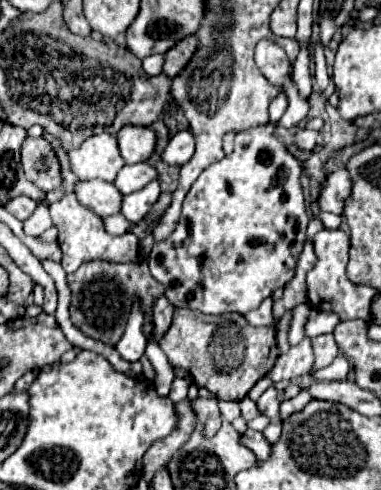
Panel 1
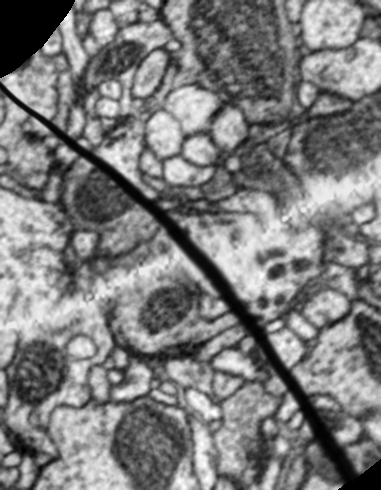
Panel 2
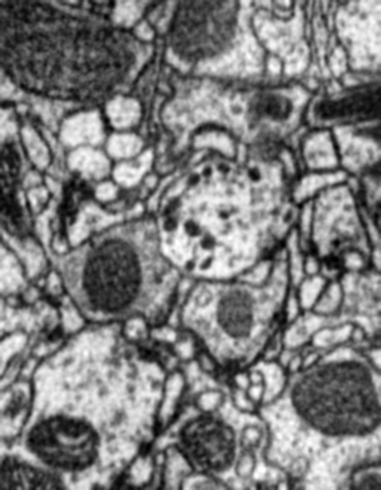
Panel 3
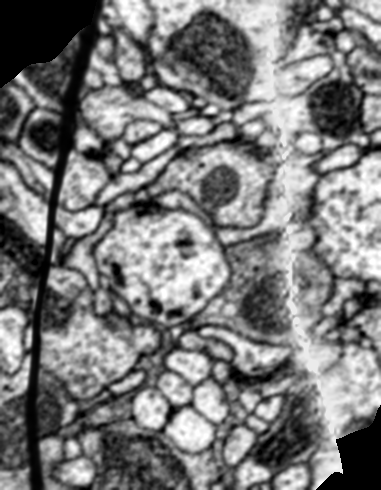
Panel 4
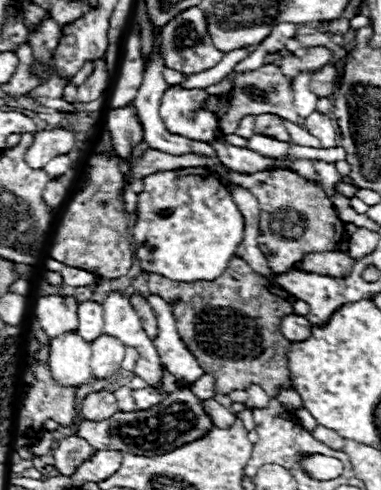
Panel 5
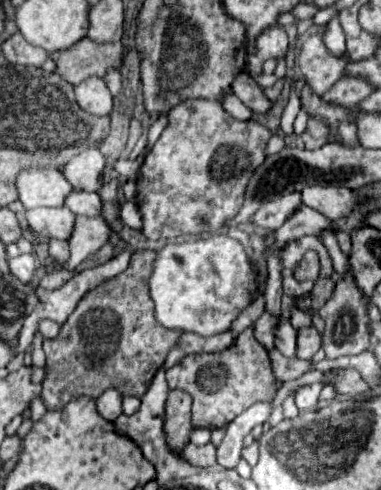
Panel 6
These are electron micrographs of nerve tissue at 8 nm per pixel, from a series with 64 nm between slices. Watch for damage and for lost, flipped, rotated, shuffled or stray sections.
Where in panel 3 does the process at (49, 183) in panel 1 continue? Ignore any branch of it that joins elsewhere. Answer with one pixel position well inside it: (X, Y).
(40, 155)

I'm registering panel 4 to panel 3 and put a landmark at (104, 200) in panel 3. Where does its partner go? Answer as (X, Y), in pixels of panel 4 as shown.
(225, 359)

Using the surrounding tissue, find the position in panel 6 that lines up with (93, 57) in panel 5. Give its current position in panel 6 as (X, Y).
(356, 132)

